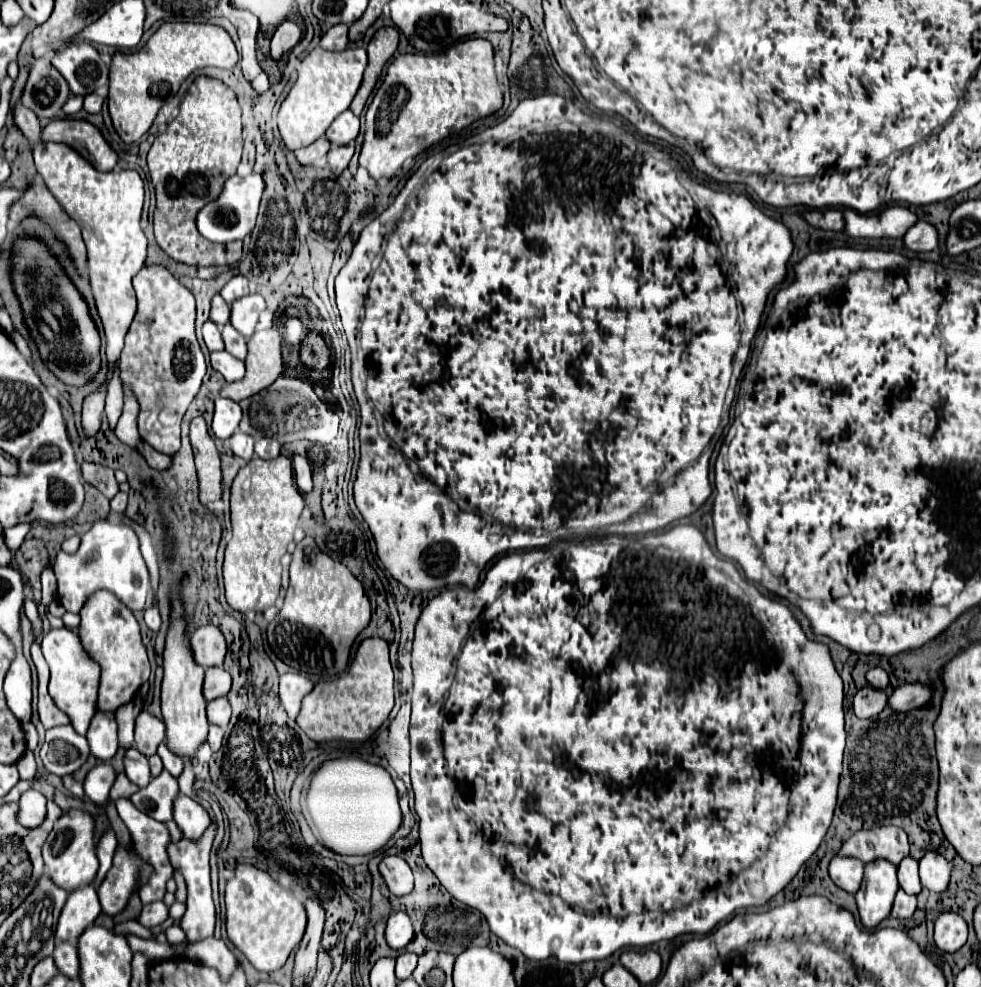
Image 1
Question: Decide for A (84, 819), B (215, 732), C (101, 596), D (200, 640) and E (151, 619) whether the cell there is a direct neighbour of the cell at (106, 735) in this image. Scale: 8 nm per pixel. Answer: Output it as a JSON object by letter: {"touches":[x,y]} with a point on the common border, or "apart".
{"A":"apart","B":"apart","C":{"touches":[106,710]},"D":"apart","E":"apart"}

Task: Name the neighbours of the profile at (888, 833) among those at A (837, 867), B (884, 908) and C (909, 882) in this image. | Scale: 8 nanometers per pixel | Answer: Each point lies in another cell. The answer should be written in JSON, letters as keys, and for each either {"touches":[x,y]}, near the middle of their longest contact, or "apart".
{"A":{"touches":[852,857]},"B":{"touches":[883,860]},"C":{"touches":[902,860]}}

